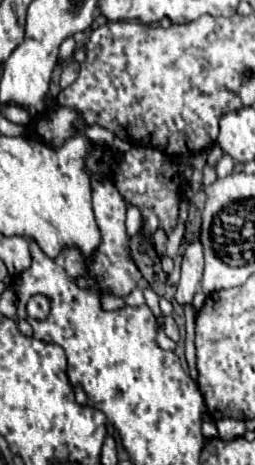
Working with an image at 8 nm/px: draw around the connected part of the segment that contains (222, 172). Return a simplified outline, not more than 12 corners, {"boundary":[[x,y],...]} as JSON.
{"boundary":[[223,155],[215,163],[219,177],[227,177],[233,171],[233,159]]}

